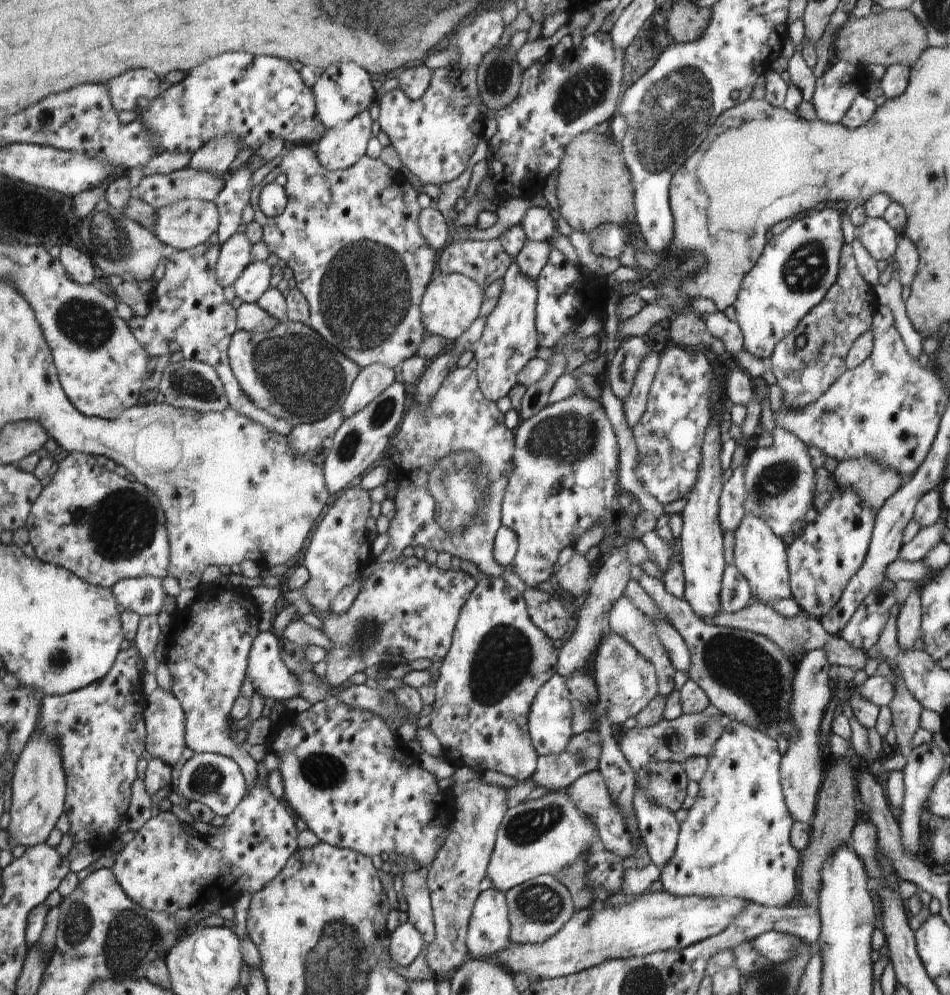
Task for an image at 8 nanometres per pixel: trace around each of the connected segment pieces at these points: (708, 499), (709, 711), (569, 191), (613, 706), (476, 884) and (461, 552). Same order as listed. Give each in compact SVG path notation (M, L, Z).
M718 414L710 423L710 432L705 432L706 448L701 450L702 476L698 476L698 488L693 488L687 496L687 502L681 512L683 520L679 556L685 578L684 598L693 611L702 620L719 615L720 588L722 574L727 566L724 550L724 530L721 528L719 512L721 492L724 488L724 473L720 470L720 432L718 432Z
M710 703L704 711L698 714L682 713L671 721L662 718L651 727L628 729L617 743L622 754L626 757L627 763L635 771L654 761L676 761L683 764L684 761L692 759L693 756L707 758L708 755L712 755L717 740L724 734L724 730L727 730L730 722L729 716Z
M592 130L578 134L566 146L557 171L555 195L559 208L555 213L562 216L570 228L589 233L604 223L614 223L621 227L634 223L636 210L632 174L622 149L608 133L600 136Z
M610 632L602 641L594 666L595 685L599 696L598 704L590 706L573 698L572 730L574 735L592 731L594 724L602 715L606 715L611 725L622 725L631 716L638 716L658 694L658 672L652 662L614 632Z
M478 776L466 783L452 786L458 808L456 822L432 866L428 865L425 869L437 937L432 944L426 946L426 958L435 979L450 979L468 958L465 944L468 920L480 894L480 880L487 876L486 866L489 866L490 854L493 854L492 848L495 847L494 840L497 840L496 830L499 830L500 822L505 818L504 812L508 810L506 793L508 792L504 792L502 787L488 785Z
M457 366L452 369L442 381L440 388L431 400L431 403L426 409L420 409L417 403L410 407L410 410L404 413L404 418L400 421L400 430L398 434L390 440L389 448L394 447L400 452L401 462L400 466L394 471L395 478L399 482L396 497L393 499L396 513L389 524L389 542L384 551L375 558L374 564L382 564L393 561L402 555L402 550L408 546L423 546L426 549L432 548L439 553L448 553L451 557L458 556L460 560L470 560L472 564L476 564L480 574L486 577L500 577L505 568L496 562L493 557L493 542L497 530L502 526L501 524L501 504L505 496L505 488L508 486L509 474L513 471L513 456L516 448L516 432L510 432L504 426L504 414L498 410L494 401L488 400L481 391L479 380L477 379L477 372L469 367Z

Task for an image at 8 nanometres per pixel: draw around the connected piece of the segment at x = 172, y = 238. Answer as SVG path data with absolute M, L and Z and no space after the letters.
M185 198L172 204L156 208L156 227L154 232L160 240L171 250L185 251L206 243L207 240L220 228L220 212L214 201L203 201Z

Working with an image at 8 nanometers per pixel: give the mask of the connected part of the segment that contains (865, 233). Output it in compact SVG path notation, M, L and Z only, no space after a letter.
M867 216L856 233L874 260L886 260L896 254L901 233L892 229L883 217Z

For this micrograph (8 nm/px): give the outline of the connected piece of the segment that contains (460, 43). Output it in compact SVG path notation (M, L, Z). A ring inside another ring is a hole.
M503 2L488 5L452 36L448 49L460 50L459 62L434 70L431 83L421 97L414 100L399 88L378 95L381 131L390 139L402 164L418 176L422 185L442 186L456 180L466 170L466 164L482 138L485 107L477 87L477 72L483 56L495 48L504 32L502 5Z

